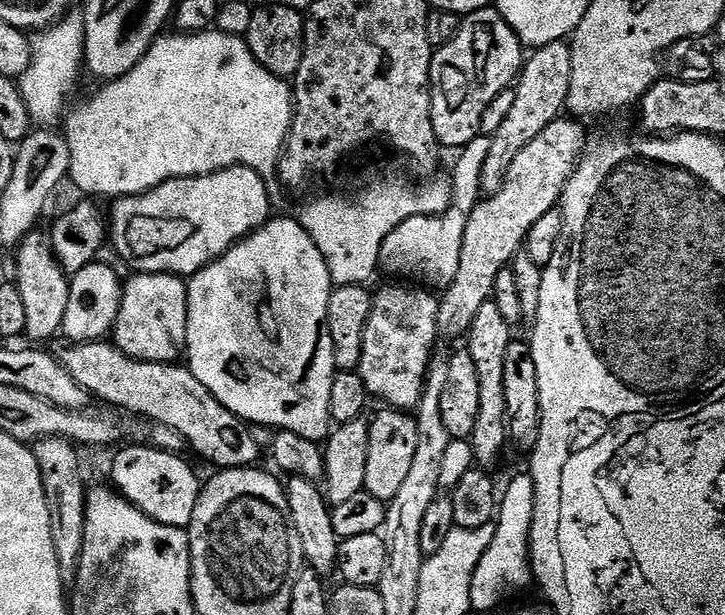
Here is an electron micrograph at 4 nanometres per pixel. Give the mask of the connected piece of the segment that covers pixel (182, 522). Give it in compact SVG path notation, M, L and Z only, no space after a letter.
M136 444L133 448L124 448L120 453L117 454L116 457L112 460L112 472L116 475L116 484L115 487L119 490L121 495L124 495L125 498L130 501L131 504L134 505L138 510L142 510L145 514L147 514L150 518L154 518L158 522L162 522L166 526L174 526L175 528L187 529L188 523L190 522L190 518L194 518L194 506L198 506L198 498L200 497L200 490L202 487L201 477L196 477L196 472L191 468L190 465L187 464L186 461L183 460L183 455L174 453L174 452L163 452L158 447L155 446L147 446L148 448L143 448L142 445Z

